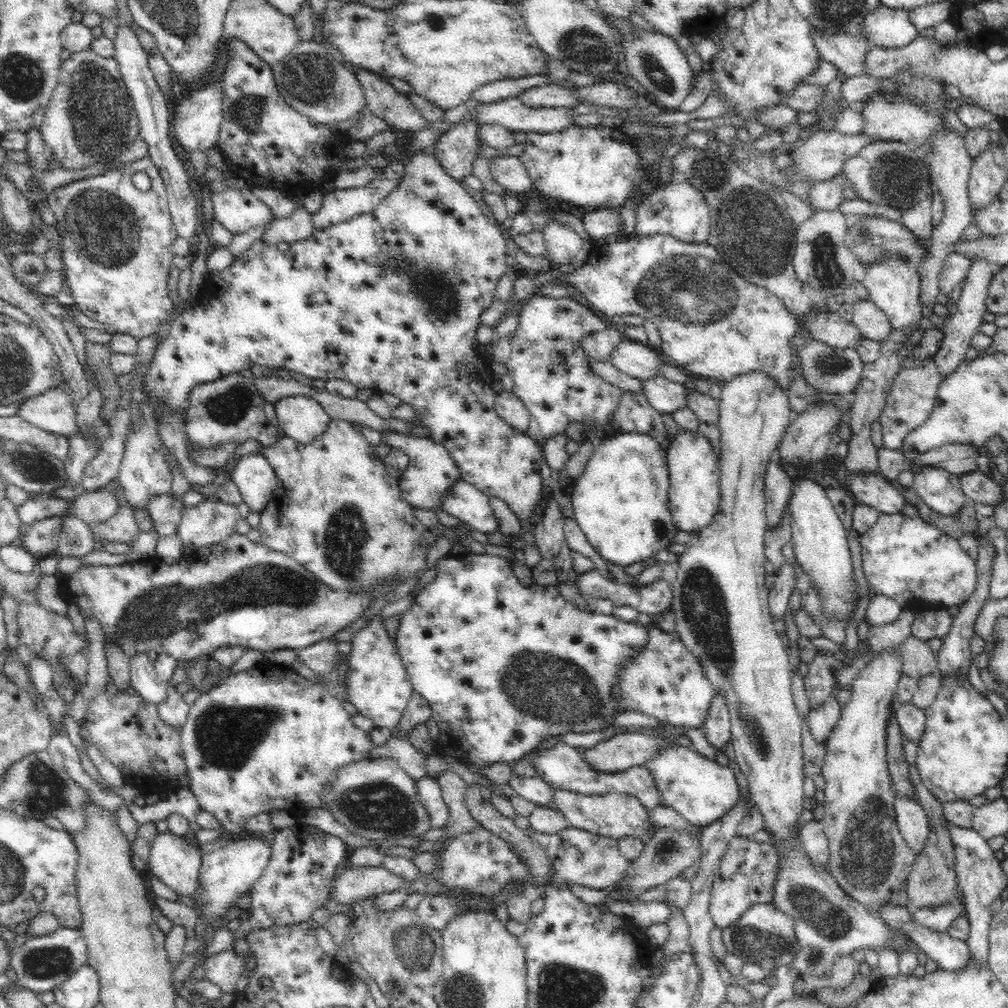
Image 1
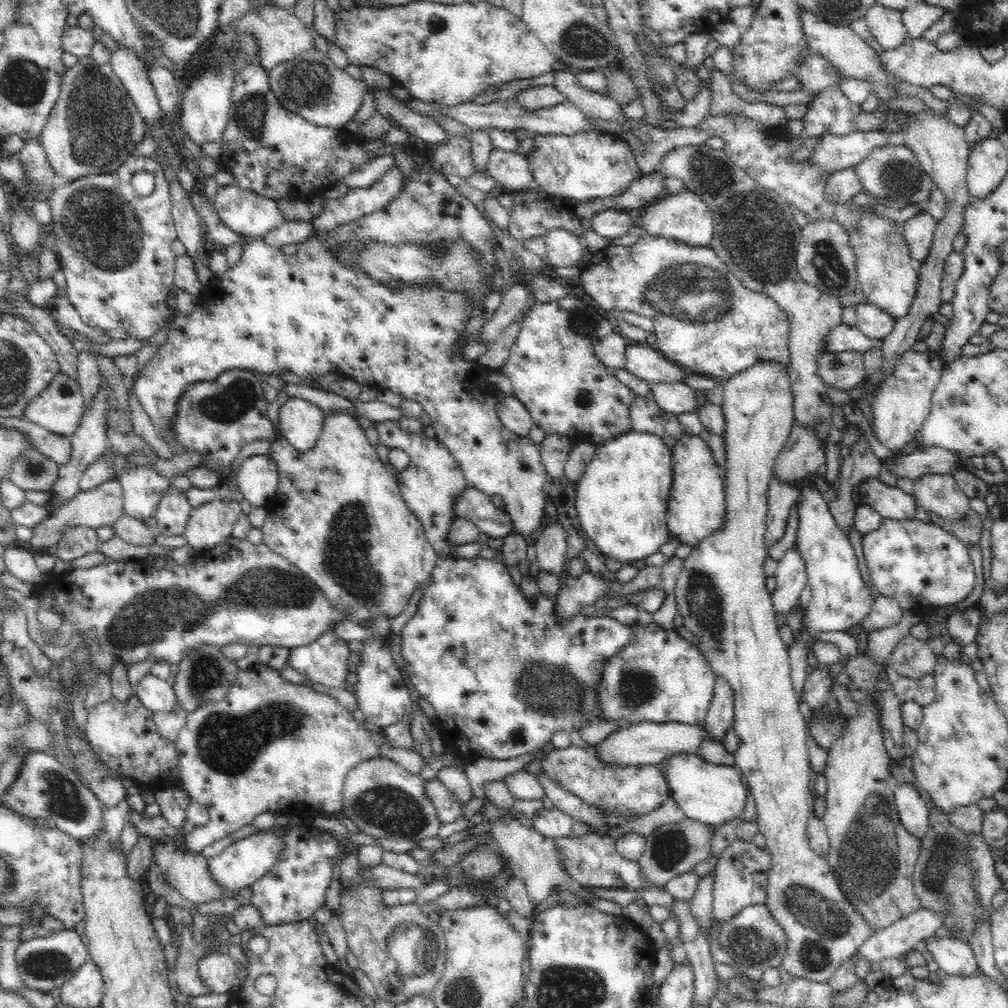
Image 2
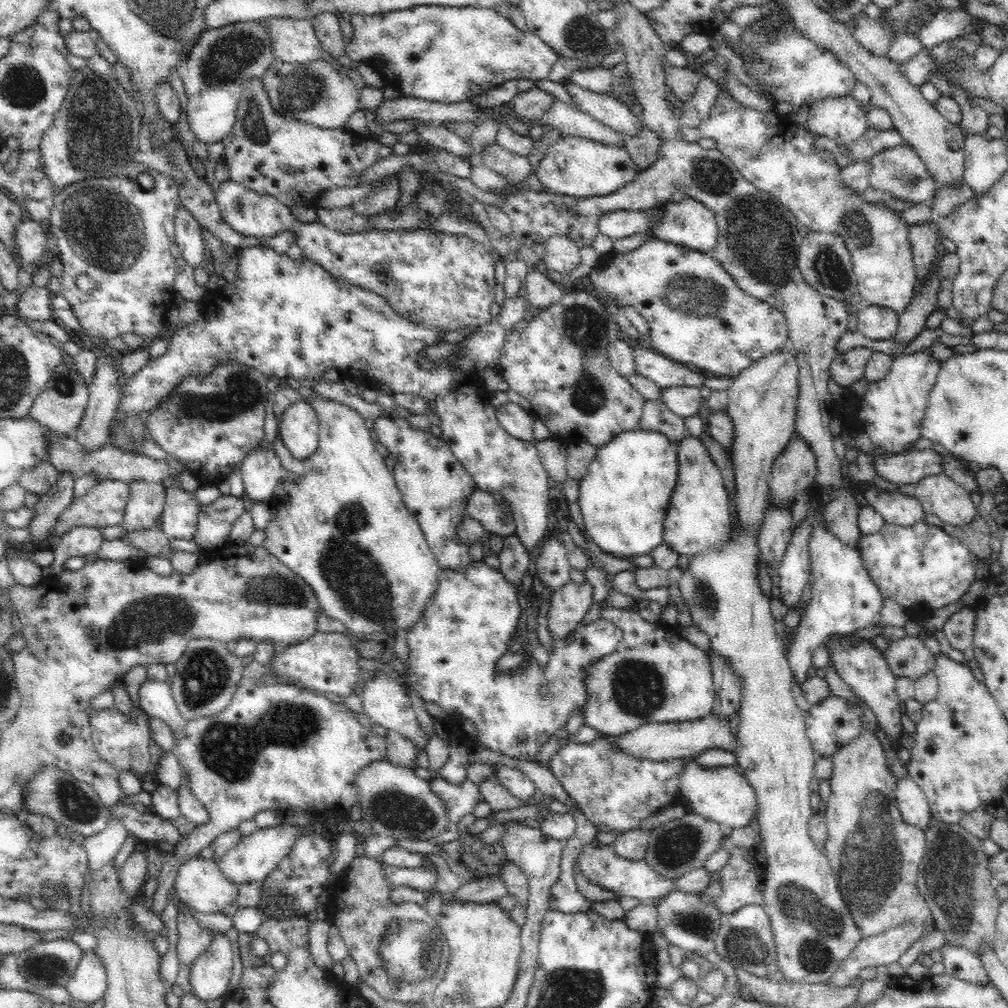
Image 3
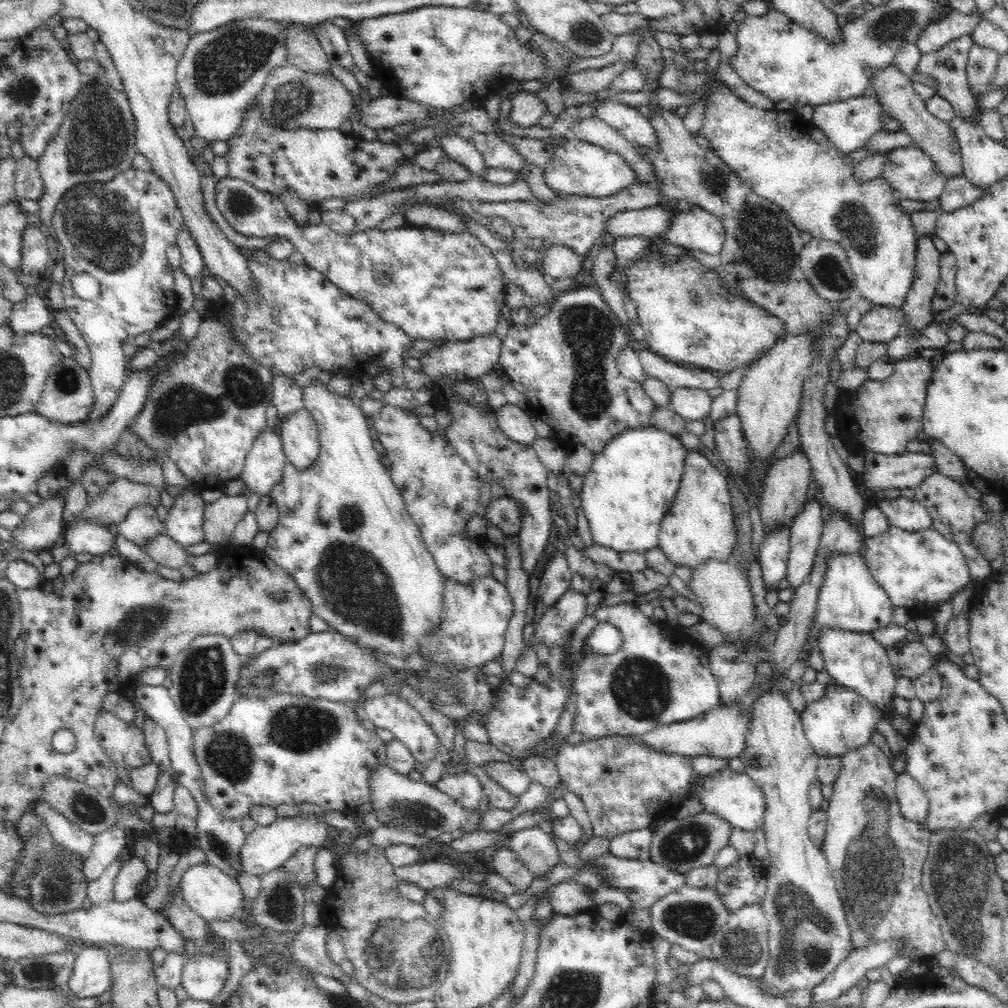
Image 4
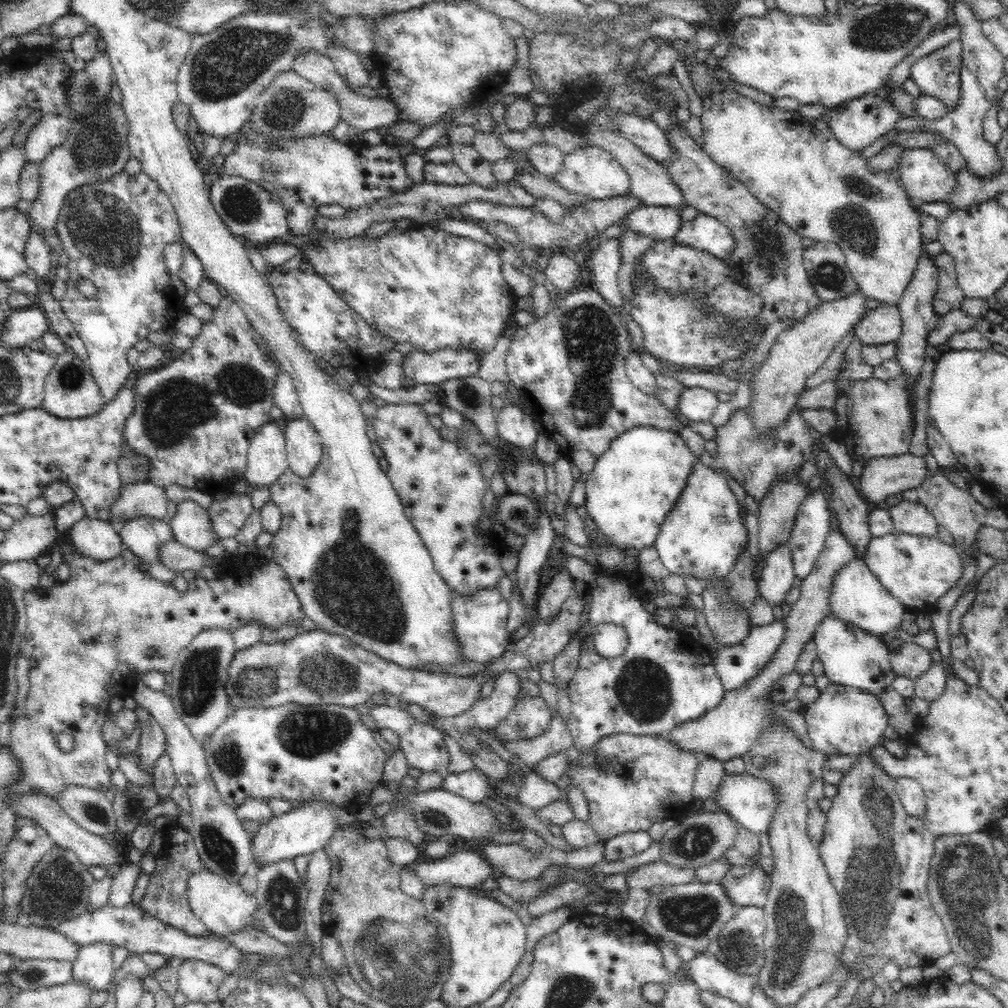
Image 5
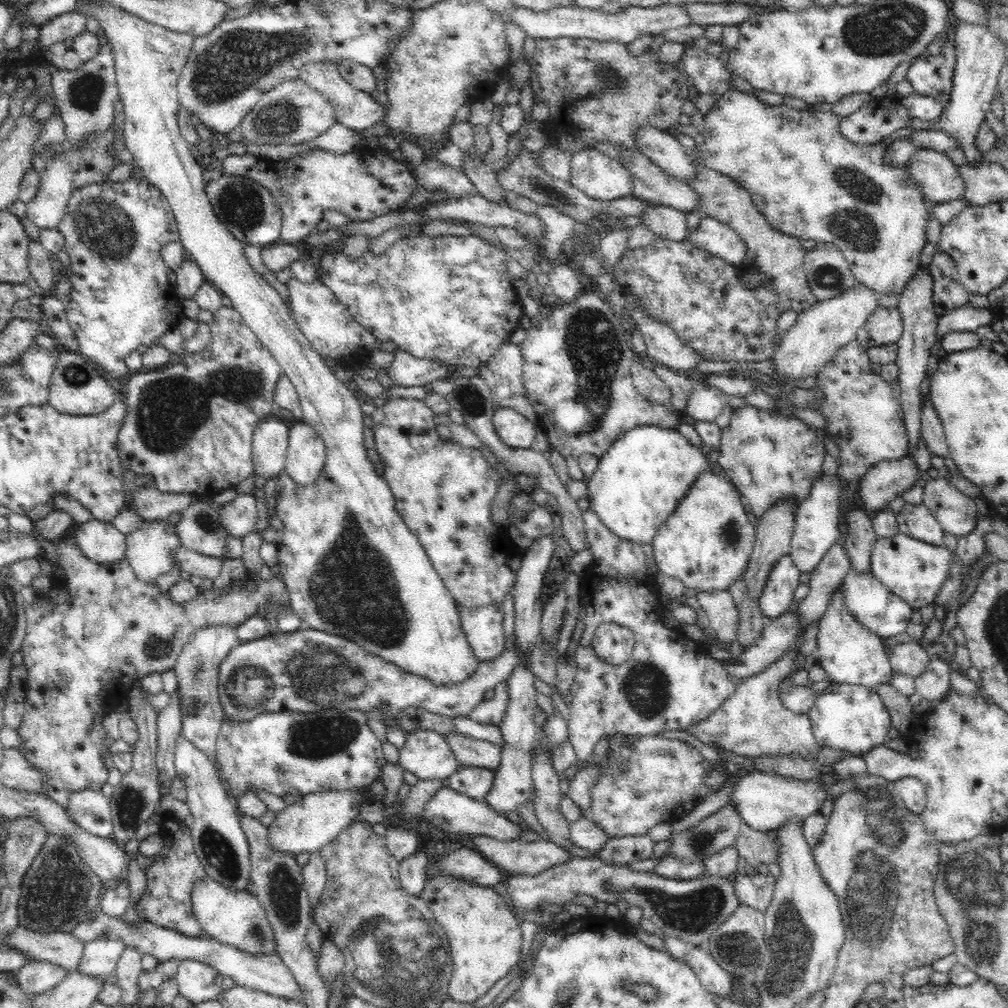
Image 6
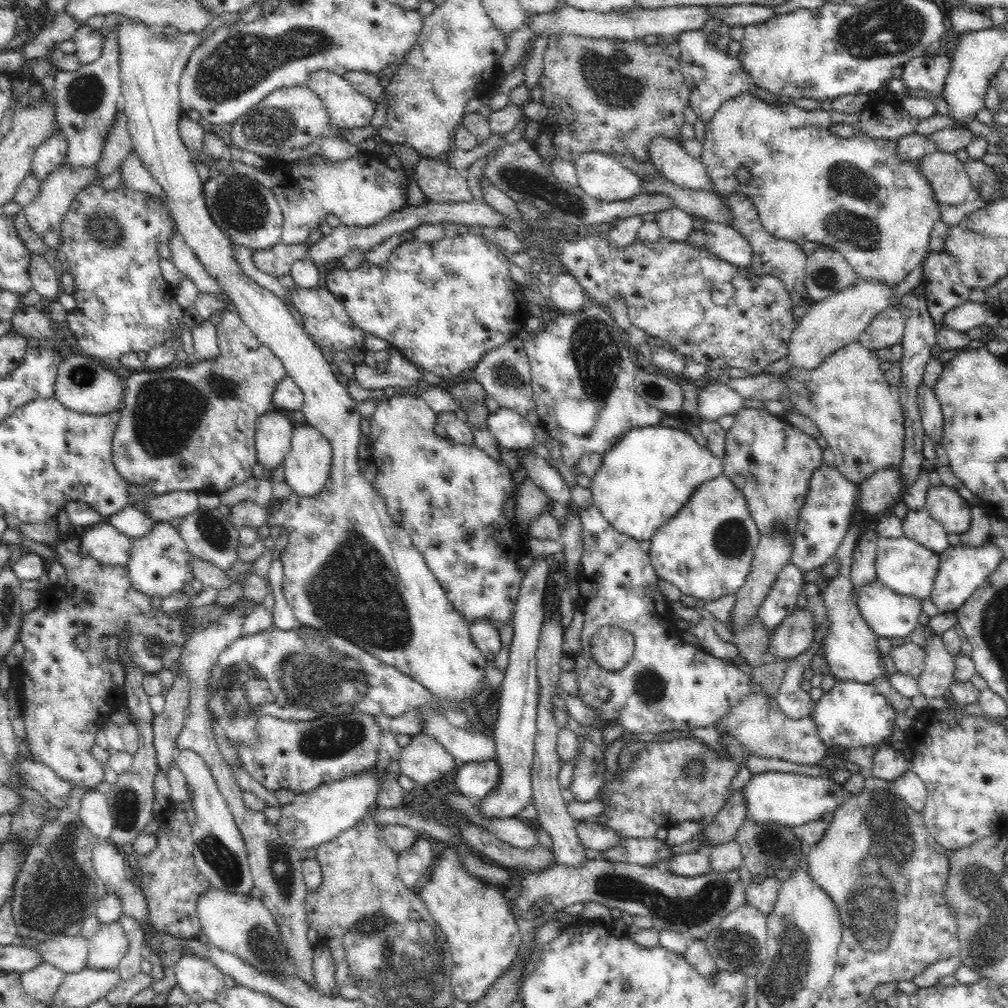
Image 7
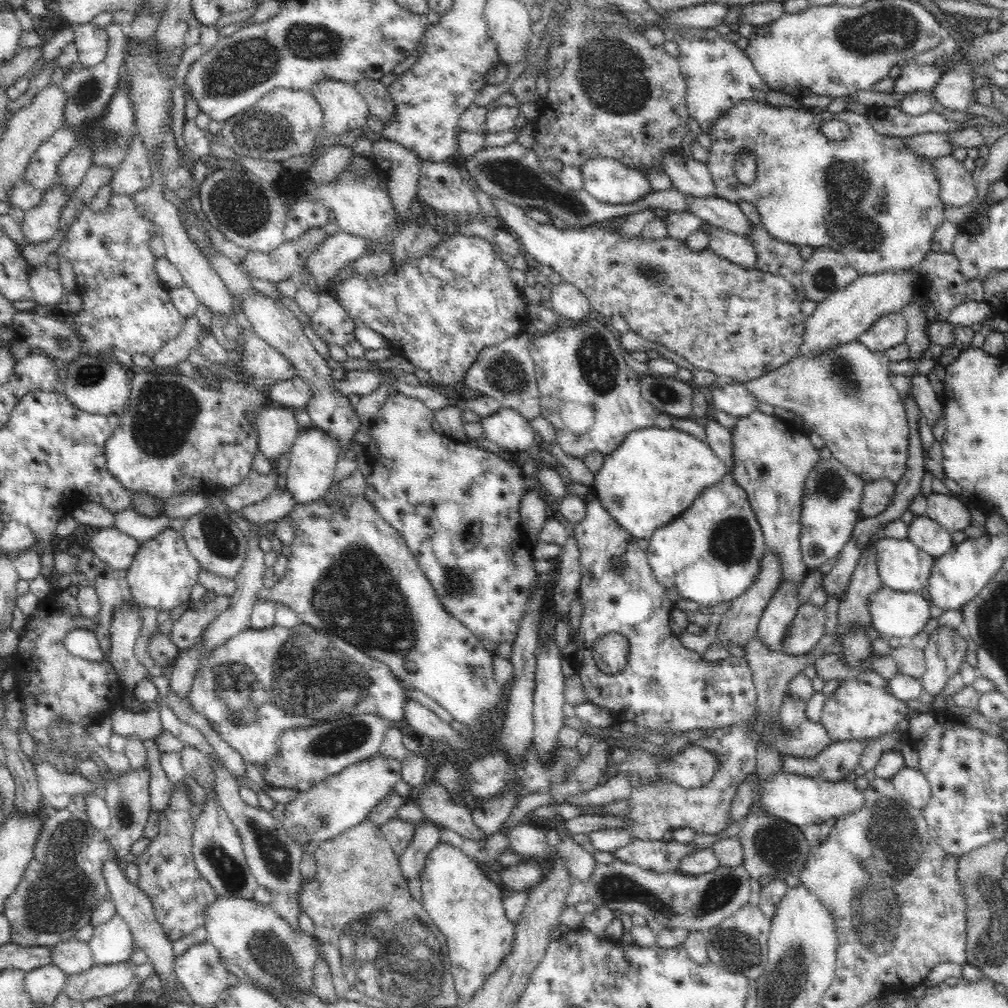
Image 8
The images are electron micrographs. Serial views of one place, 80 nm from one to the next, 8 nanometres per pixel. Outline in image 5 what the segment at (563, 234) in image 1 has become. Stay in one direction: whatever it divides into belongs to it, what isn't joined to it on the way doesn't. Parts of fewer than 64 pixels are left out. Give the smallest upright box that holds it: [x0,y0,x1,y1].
[536,254,580,295]

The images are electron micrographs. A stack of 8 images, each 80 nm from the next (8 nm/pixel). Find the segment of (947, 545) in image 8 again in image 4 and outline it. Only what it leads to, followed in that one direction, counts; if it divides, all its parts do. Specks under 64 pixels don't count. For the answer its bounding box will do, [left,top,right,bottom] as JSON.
[876,498,933,532]

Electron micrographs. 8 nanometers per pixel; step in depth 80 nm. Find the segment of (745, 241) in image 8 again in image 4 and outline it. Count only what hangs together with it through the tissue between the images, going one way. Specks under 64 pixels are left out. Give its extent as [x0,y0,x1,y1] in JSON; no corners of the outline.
[665,205,725,256]

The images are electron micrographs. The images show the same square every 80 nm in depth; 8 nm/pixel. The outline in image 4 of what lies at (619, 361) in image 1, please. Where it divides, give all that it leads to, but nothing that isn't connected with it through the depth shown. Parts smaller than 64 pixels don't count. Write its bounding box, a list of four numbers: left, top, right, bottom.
[638,349,722,391]

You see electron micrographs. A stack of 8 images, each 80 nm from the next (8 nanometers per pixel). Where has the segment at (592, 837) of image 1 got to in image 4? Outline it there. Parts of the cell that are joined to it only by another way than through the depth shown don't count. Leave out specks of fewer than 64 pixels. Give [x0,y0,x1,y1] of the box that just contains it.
[591,853,686,913]

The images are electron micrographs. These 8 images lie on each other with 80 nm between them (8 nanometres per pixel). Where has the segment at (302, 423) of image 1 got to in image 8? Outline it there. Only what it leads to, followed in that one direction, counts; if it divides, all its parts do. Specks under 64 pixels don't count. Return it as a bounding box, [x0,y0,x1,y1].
[287,427,341,504]

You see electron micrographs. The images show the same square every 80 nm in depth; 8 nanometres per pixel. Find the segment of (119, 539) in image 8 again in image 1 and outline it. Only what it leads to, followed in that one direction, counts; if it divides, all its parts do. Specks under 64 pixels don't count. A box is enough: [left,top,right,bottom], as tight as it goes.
[54,517,96,558]

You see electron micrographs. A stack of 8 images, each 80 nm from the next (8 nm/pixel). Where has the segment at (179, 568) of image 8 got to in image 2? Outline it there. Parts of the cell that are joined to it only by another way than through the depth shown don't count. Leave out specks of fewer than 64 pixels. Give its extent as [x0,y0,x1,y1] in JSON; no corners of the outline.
[116,454,171,522]

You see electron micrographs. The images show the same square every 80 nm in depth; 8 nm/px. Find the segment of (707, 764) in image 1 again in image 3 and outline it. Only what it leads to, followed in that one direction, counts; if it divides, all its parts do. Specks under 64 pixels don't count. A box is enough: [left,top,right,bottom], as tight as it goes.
[679,760,758,831]

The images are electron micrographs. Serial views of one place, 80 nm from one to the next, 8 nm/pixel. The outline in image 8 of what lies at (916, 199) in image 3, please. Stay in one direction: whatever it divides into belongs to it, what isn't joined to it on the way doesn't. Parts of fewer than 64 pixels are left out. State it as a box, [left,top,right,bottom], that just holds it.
[933,154,977,206]

